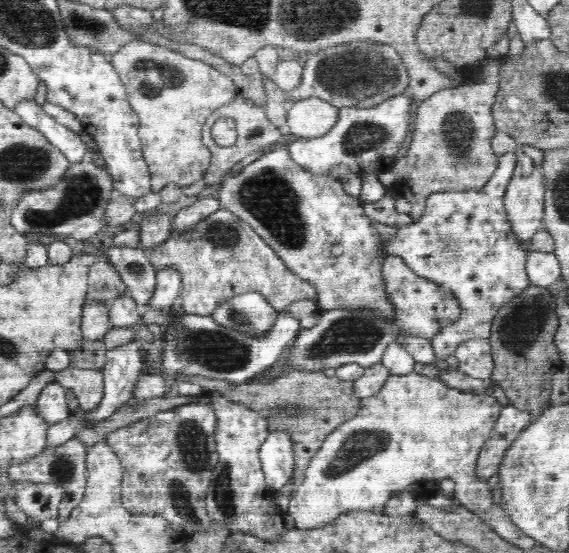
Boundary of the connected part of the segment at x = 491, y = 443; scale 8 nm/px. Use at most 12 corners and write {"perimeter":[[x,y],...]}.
{"perimeter":[[492,435],[482,447],[476,475],[494,480],[512,441]]}

